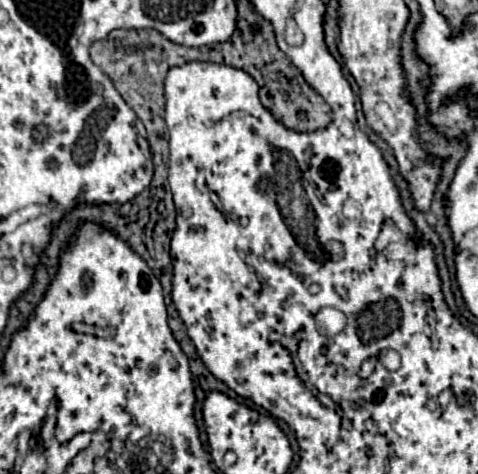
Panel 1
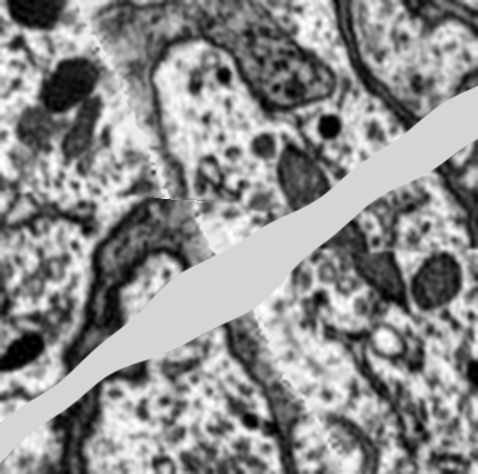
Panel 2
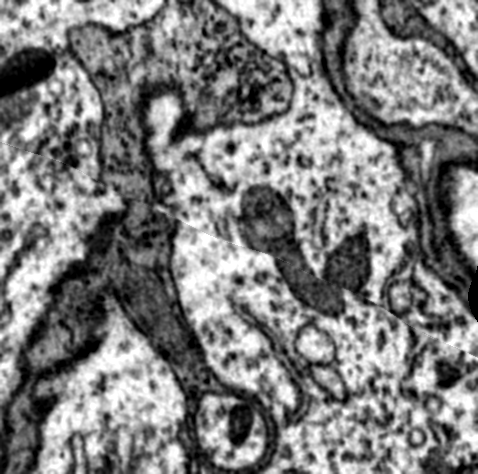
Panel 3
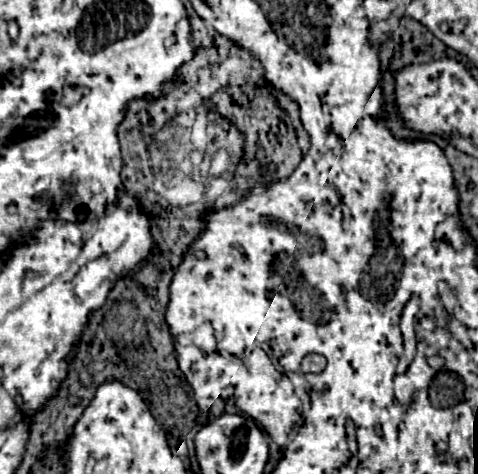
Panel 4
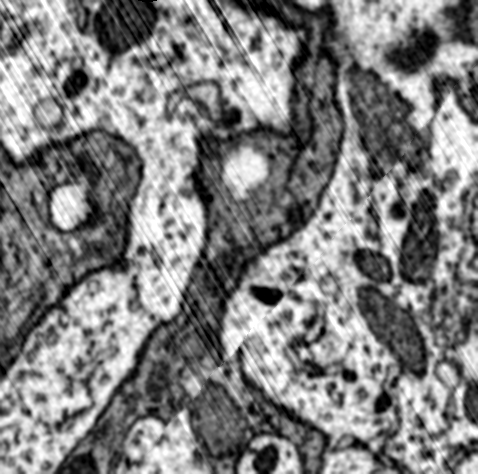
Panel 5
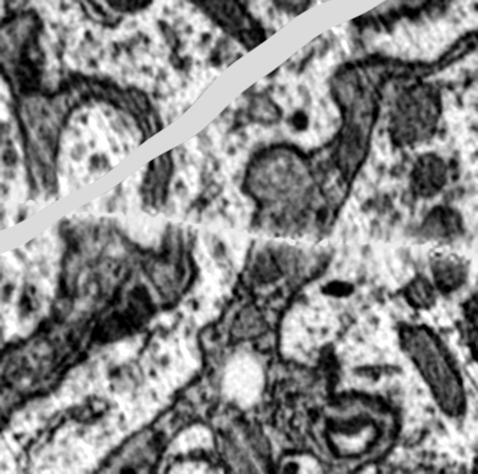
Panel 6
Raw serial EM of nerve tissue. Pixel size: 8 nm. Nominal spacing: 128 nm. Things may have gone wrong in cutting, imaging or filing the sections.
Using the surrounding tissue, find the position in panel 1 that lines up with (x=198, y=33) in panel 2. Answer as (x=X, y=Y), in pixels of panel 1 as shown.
(x=222, y=80)

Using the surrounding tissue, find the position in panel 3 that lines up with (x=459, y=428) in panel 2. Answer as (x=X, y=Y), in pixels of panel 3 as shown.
(x=359, y=413)

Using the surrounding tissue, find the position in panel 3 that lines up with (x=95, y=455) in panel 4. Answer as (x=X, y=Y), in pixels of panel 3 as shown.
(x=112, y=417)

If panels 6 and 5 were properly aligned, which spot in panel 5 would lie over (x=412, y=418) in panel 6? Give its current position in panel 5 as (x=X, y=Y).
(x=389, y=410)

